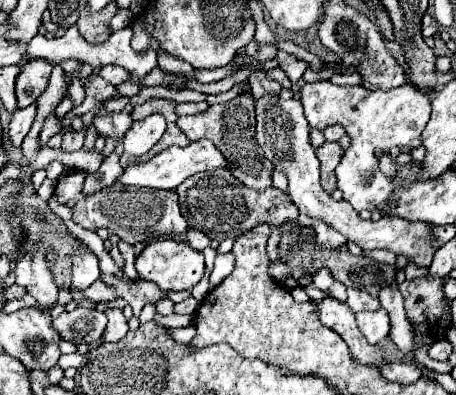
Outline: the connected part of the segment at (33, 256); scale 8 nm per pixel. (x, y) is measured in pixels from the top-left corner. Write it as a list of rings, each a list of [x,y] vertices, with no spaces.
[[[42,247],[28,251],[16,263],[16,283],[26,287],[26,291],[38,301],[42,309],[48,309],[58,301],[58,287],[48,269]]]

